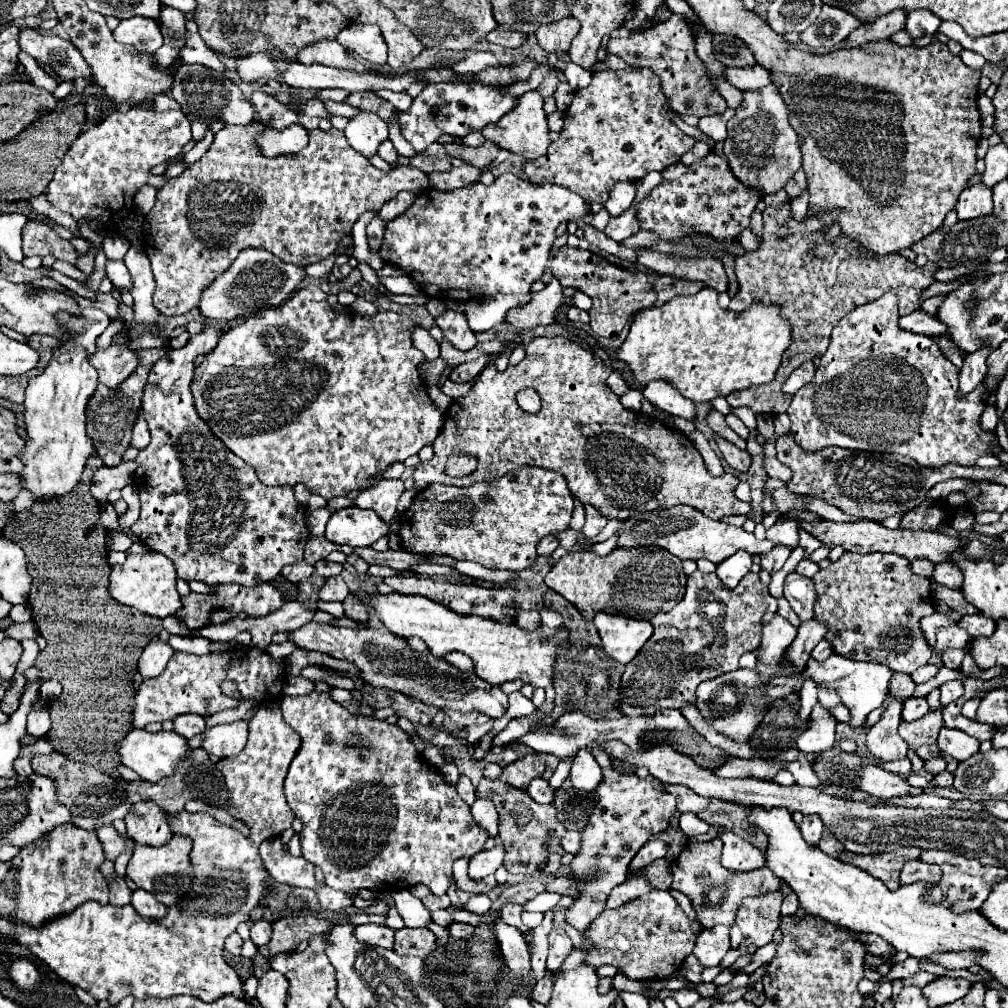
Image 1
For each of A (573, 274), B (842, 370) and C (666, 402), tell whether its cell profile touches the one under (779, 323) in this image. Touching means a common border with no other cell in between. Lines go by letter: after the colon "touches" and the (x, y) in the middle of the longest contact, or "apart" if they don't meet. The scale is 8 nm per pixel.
A: touches (641, 309)
B: apart
C: touches (672, 385)

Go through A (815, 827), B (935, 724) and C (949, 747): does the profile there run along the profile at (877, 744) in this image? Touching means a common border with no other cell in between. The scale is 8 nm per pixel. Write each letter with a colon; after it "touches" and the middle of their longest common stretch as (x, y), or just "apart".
A: apart
B: touches (900, 734)
C: apart

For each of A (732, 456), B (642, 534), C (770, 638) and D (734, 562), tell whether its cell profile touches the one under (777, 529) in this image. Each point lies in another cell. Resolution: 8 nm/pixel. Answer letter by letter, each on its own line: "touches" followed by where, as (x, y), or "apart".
A: apart
B: touches (771, 541)
C: apart
D: apart

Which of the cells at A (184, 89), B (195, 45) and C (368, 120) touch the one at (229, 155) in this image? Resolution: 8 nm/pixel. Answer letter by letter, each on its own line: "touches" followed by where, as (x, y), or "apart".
A: touches (241, 124)
B: apart
C: touches (353, 147)

